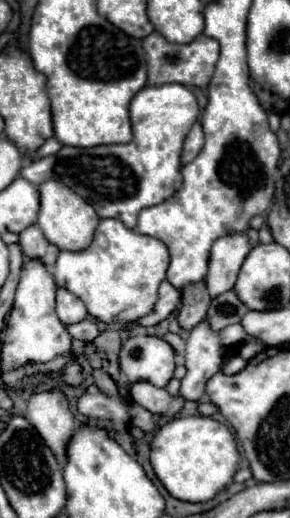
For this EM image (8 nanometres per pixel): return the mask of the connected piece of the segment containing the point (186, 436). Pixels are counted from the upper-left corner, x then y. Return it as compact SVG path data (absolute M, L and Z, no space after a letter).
M188 416L166 422L152 438L150 464L154 474L170 492L170 496L184 502L208 502L226 484L232 482L238 470L240 454L232 432L210 416Z

